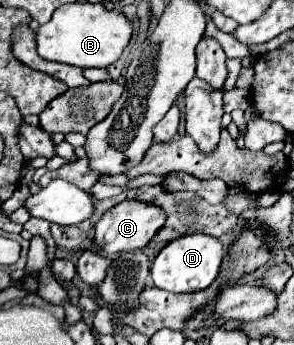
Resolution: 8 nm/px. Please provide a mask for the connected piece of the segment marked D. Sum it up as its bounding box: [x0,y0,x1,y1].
[150,233,224,293]

